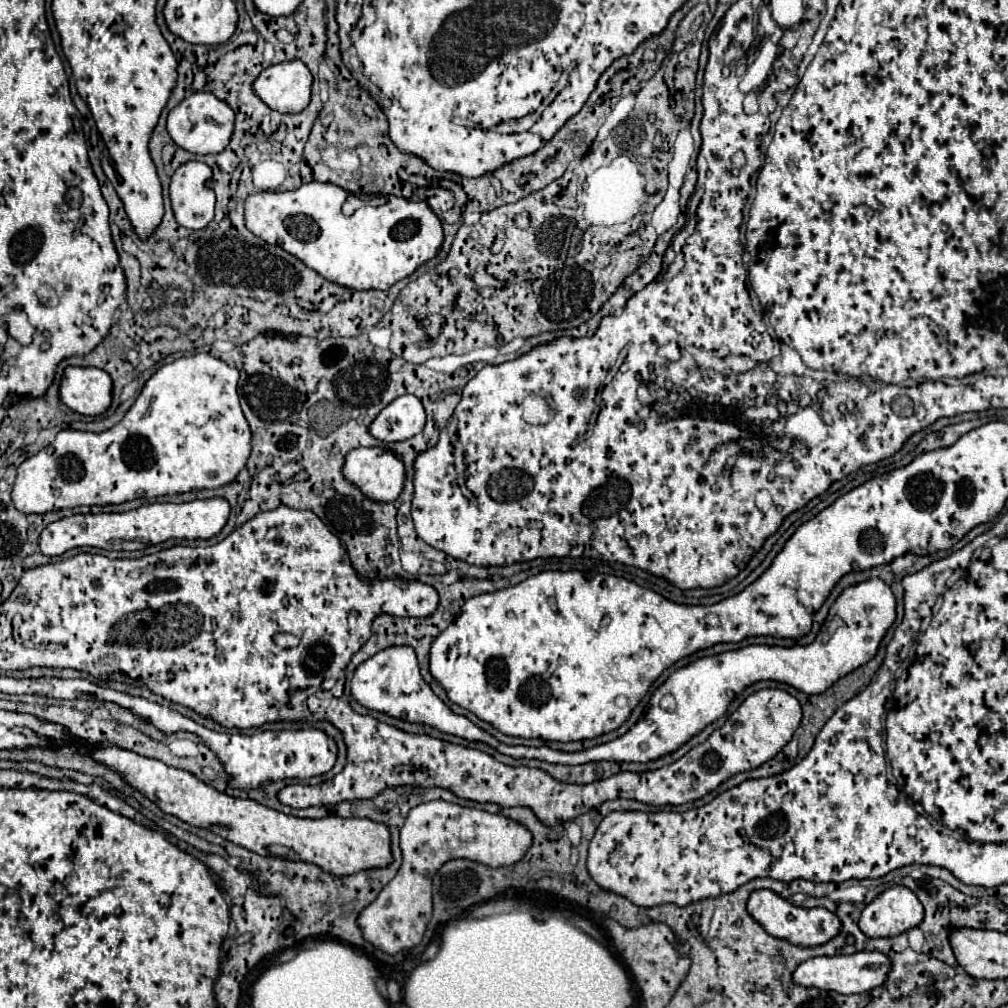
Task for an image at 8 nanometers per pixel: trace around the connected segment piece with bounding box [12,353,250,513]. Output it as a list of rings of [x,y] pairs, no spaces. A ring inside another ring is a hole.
[[[198,353],[160,367],[124,419],[108,431],[60,431],[52,451],[42,449],[20,467],[12,501],[22,513],[80,505],[118,505],[140,495],[162,497],[216,489],[236,479],[250,455],[250,427],[238,403],[238,369]]]

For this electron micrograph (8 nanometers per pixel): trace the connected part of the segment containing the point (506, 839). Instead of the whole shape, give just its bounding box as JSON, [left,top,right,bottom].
[358,801,530,955]

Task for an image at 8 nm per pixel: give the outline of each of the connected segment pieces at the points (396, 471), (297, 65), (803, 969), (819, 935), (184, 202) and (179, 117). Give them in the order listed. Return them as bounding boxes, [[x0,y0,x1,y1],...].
[[344,447,406,501],[254,59,312,113],[792,951,890,995],[748,891,842,947],[170,161,214,229],[168,91,234,153]]

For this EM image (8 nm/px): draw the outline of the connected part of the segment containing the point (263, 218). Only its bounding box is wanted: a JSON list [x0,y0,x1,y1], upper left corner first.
[246,183,444,289]

